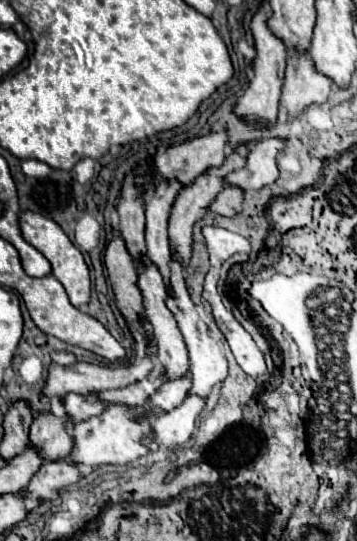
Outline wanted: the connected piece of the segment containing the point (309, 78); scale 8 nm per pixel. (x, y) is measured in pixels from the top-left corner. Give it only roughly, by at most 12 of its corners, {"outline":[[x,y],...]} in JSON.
{"outline":[[308,53],[290,55],[282,103],[286,117],[332,91]]}

